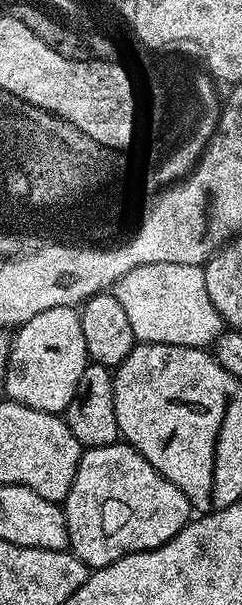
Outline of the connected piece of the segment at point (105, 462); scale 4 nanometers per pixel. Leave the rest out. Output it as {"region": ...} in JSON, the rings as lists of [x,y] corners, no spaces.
{"region":[[[125,441],[84,450],[65,500],[65,510],[70,550],[91,569],[104,567],[138,551],[152,551],[154,547],[165,545],[193,515],[191,502],[185,493],[161,477],[161,473],[157,473],[157,469],[153,469],[153,465],[149,465],[149,461],[145,461],[145,457],[141,457],[141,453],[134,451]]]}

